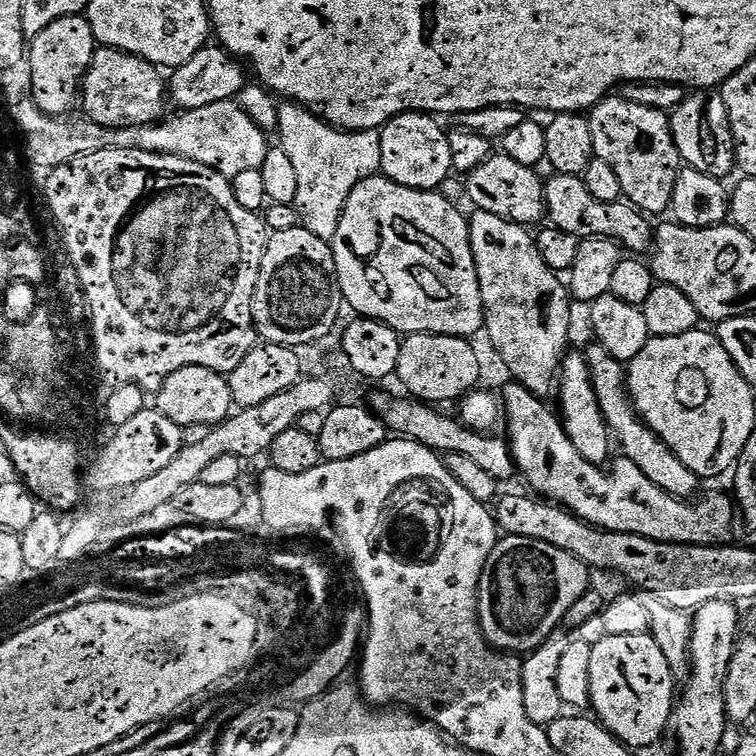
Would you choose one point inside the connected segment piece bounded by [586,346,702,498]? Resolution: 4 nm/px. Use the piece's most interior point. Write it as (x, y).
(661, 466)

